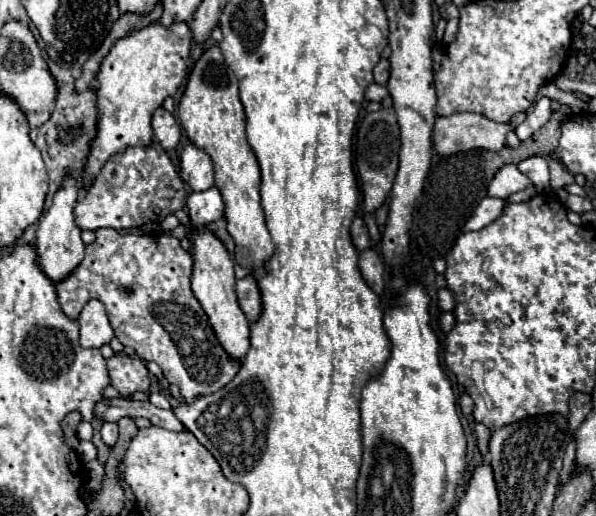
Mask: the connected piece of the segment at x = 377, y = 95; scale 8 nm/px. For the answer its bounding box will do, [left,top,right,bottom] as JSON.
[366,83,388,101]

